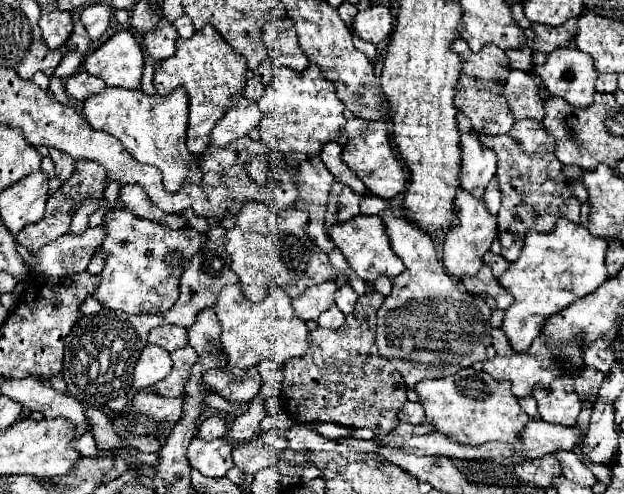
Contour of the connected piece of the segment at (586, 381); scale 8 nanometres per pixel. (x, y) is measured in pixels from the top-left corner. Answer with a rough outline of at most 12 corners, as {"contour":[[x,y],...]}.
{"contour":[[594,367],[576,375],[576,391],[580,399],[598,395],[604,373]]}

